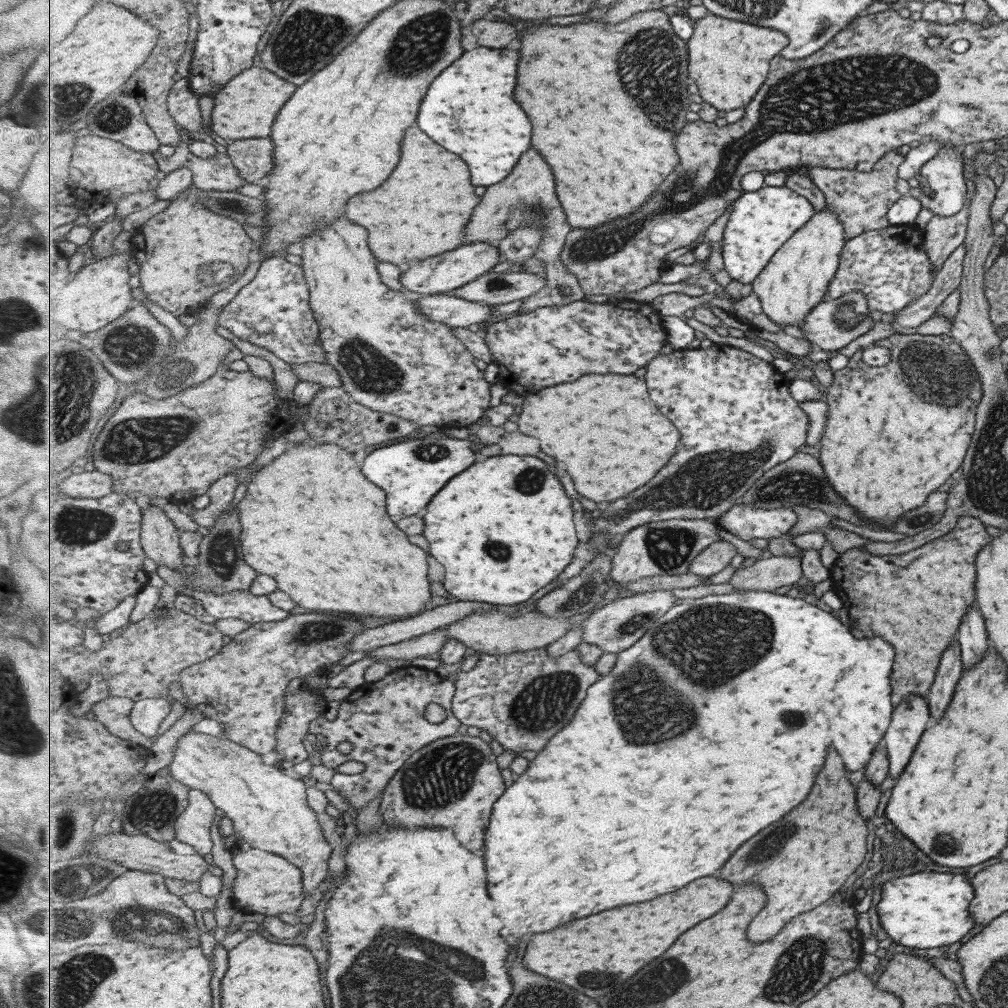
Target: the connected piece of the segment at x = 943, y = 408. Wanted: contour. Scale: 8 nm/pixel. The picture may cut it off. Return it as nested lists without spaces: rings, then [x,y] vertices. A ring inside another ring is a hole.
[[[897,331],[888,338],[880,339],[873,344],[888,348],[891,352],[891,361],[886,366],[870,366],[861,359],[862,349],[860,349],[849,358],[844,368],[833,372],[834,381],[827,387],[825,392],[828,414],[826,426],[820,440],[821,446],[818,448],[816,457],[821,462],[824,472],[826,472],[826,478],[830,480],[834,490],[840,496],[844,496],[844,500],[850,502],[850,506],[854,506],[862,516],[866,516],[866,518],[870,516],[870,522],[890,526],[904,512],[922,506],[926,502],[928,494],[937,491],[950,478],[950,474],[960,468],[960,464],[962,464],[962,460],[966,456],[966,451],[969,449],[970,438],[972,438],[975,431],[975,414],[978,403],[982,398],[982,388],[974,363],[967,355],[967,352],[949,334],[918,335],[911,331]]]

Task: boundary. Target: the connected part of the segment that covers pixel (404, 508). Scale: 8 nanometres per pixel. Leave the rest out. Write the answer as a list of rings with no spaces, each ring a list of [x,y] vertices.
[[[438,434],[406,442],[398,440],[372,451],[364,460],[363,471],[372,482],[388,492],[388,510],[392,516],[416,516],[452,478],[480,461],[481,457],[474,451],[473,444],[470,439],[442,438]]]

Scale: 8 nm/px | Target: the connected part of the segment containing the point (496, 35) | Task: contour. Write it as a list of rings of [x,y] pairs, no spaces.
[[[492,17],[480,19],[472,29],[478,36],[481,46],[490,46],[490,48],[508,48],[520,36],[516,26]]]

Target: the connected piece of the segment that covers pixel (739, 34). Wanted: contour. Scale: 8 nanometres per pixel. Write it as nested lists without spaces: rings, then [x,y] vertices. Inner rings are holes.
[[[709,13],[697,21],[694,36],[688,43],[691,49],[691,76],[699,86],[700,95],[716,109],[727,112],[747,108],[758,96],[771,75],[773,61],[783,54],[791,43],[791,37],[775,28]]]

